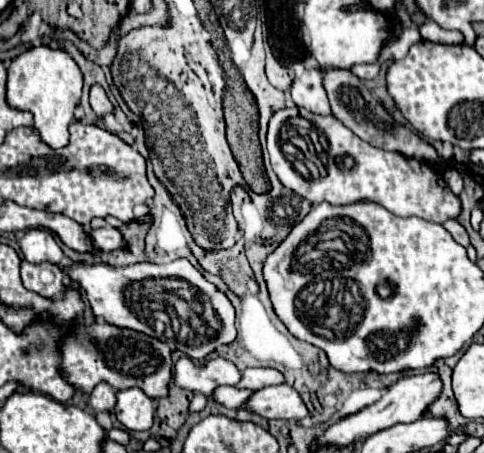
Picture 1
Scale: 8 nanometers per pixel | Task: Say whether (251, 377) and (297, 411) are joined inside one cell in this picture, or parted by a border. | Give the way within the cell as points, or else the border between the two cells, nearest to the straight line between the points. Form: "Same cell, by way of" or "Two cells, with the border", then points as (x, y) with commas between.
Two cells, with the border (254, 391), (262, 390), (262, 388), (269, 388), (270, 386), (277, 386), (285, 383)

